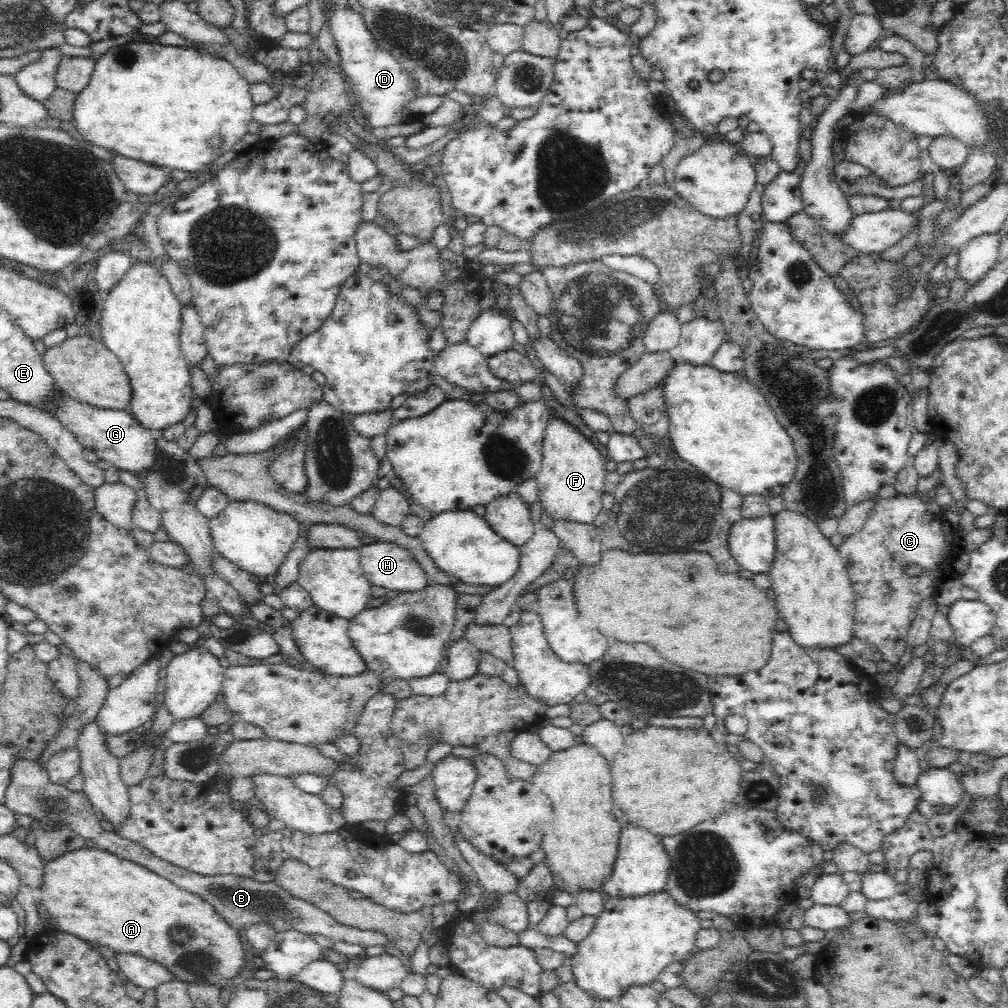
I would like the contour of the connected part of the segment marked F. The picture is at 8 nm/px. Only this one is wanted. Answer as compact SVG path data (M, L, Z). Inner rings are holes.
M552 414L544 429L542 461L534 478L543 510L554 521L574 521L593 524L602 507L605 492L607 459L602 457L593 442L577 428Z

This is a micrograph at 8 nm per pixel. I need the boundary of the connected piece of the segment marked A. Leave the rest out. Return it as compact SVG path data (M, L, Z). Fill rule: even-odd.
M82 847L78 848L78 850L72 850L72 852L65 852L55 860L44 861L44 864L42 885L36 891L40 892L40 904L45 908L45 914L48 916L48 919L57 925L55 930L71 934L72 936L76 936L88 942L96 942L99 945L108 946L108 948L115 953L143 956L148 960L165 966L178 981L184 981L185 983L197 982L198 984L213 984L221 989L225 989L226 984L230 984L230 980L234 980L234 976L238 974L240 967L244 966L244 950L242 949L241 932L233 930L229 924L222 920L220 915L210 907L210 904L206 904L205 901L201 900L198 896L177 888L172 882L169 882L168 879L135 864L135 862L119 858L104 849Z

